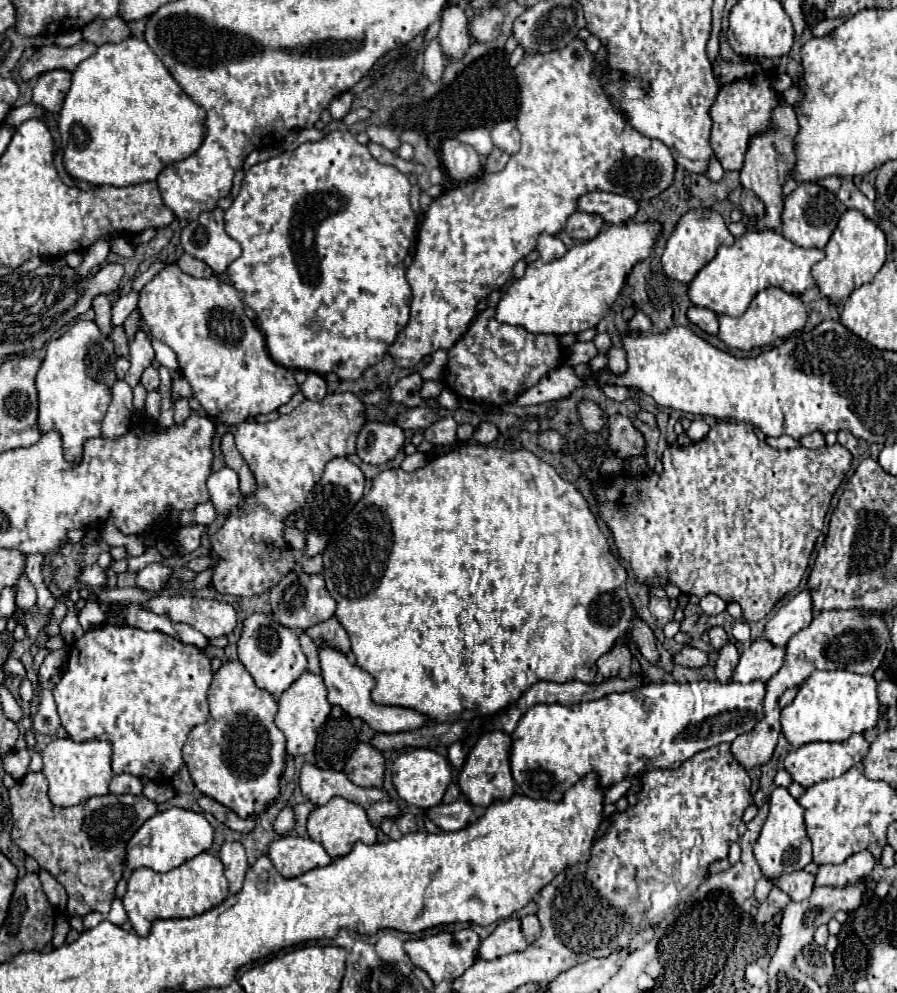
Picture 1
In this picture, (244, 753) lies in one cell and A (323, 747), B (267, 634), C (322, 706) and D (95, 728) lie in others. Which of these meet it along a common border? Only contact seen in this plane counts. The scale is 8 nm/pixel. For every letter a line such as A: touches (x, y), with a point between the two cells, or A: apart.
A: apart
B: touches (254, 680)
C: touches (280, 729)
D: touches (199, 723)

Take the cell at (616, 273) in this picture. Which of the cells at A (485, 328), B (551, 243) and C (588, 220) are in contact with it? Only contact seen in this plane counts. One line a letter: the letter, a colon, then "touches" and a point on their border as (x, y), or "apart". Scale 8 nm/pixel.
A: touches (516, 326)
B: touches (553, 259)
C: touches (594, 237)

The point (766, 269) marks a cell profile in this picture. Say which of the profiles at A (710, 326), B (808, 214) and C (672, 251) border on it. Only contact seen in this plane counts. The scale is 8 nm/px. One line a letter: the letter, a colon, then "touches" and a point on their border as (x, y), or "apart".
A: touches (706, 307)
B: touches (799, 245)
C: touches (711, 259)

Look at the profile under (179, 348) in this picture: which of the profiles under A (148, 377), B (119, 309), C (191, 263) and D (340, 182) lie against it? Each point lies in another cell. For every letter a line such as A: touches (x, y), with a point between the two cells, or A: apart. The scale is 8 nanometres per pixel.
A: apart
B: touches (137, 300)
C: touches (191, 275)
D: touches (267, 349)

